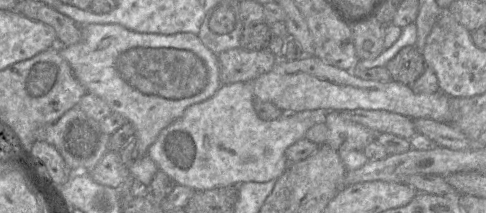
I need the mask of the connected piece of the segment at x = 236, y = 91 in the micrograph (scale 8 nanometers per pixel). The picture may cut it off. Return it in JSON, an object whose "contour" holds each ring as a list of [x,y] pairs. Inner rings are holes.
{"contour":[[[236,82],[221,85],[210,98],[188,106],[183,115],[161,130],[148,149],[148,156],[158,169],[165,172],[176,184],[194,190],[210,190],[228,185],[240,185],[244,182],[267,182],[277,179],[288,167],[285,150],[305,138],[305,134],[314,124],[323,121],[326,112],[285,112],[275,120],[261,120],[254,108],[252,82]]]}

